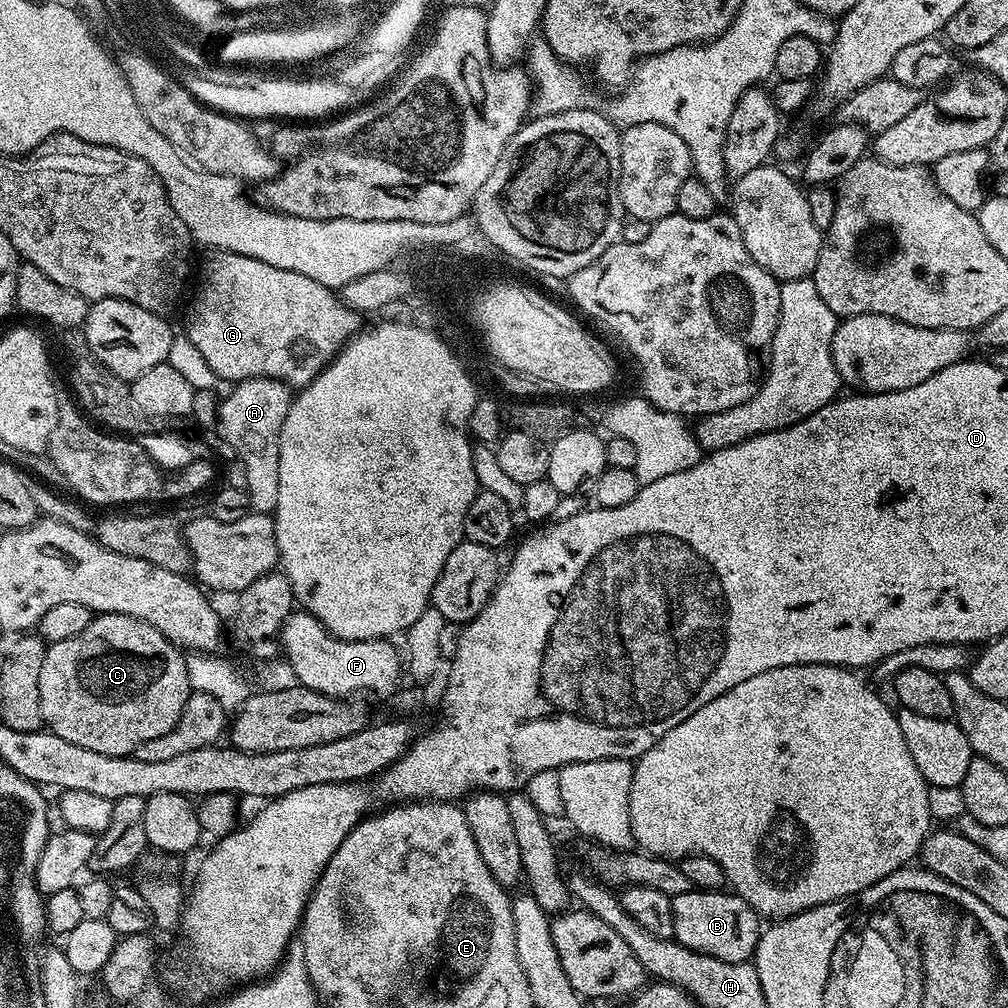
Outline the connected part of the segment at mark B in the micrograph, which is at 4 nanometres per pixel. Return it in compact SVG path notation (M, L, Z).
M693 890L672 897L672 936L682 946L722 962L751 961L760 941L761 917L740 896L728 890Z

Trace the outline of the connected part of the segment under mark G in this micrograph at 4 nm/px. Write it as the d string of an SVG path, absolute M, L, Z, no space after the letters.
M217 251L209 256L212 257L204 264L204 273L200 276L200 289L197 290L196 297L192 300L192 309L188 312L186 335L190 342L194 342L194 346L198 346L198 354L202 354L202 358L206 358L206 366L210 366L210 370L214 370L214 374L218 374L224 380L239 382L265 376L271 380L280 380L293 390L307 388L308 383L321 370L328 367L333 356L341 351L357 332L361 331L361 313L348 307L333 289L314 282L314 278L306 278L306 274L294 274L294 270L278 270L278 266L270 266L266 262L258 262L258 258L246 258L242 254L234 254L233 252Z

